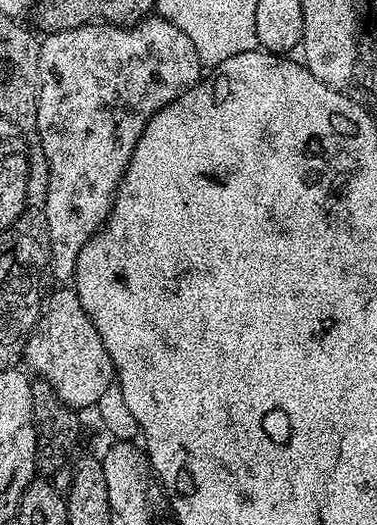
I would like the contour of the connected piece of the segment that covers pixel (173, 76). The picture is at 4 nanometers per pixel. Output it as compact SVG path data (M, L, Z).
M147 16L135 25L112 25L110 22L92 22L87 26L58 30L47 35L48 39L40 42L40 55L38 56L38 72L40 84L36 100L36 128L40 133L40 147L48 161L48 191L46 192L46 224L48 225L48 270L57 278L57 283L64 284L67 280L75 279L78 254L108 221L108 215L112 212L112 205L116 199L116 189L120 186L126 168L130 164L130 156L134 156L134 148L146 128L146 124L159 110L166 108L178 96L190 89L202 77L202 63L198 56L198 48L190 41L190 36L182 32L172 22L159 16Z

